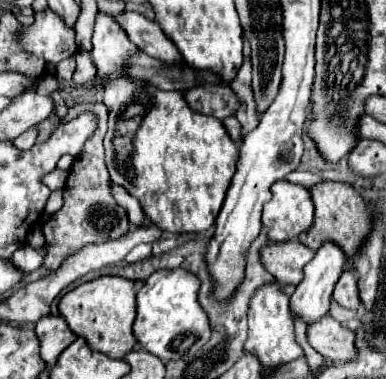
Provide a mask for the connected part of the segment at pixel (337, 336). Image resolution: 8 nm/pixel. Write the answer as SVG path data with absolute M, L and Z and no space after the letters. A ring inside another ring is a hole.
M332 317L308 327L308 343L330 363L348 363L358 359L356 333L340 325Z

